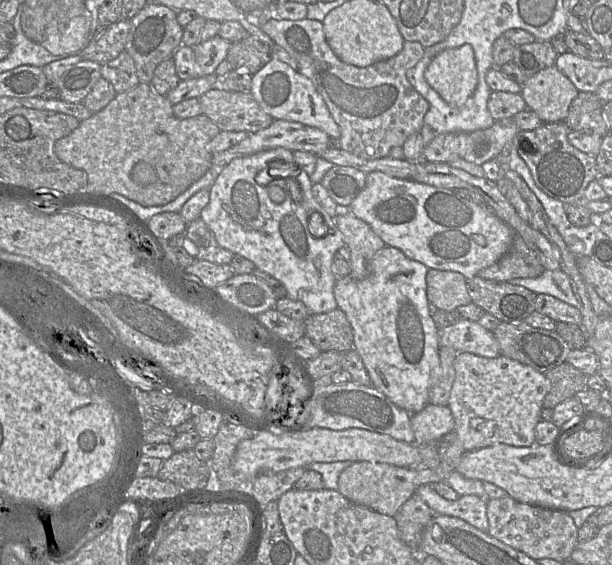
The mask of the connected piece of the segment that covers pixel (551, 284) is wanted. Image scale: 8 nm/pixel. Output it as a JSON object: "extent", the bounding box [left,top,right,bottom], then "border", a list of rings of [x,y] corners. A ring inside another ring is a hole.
{"extent":[507,269,579,309],"border":[[[561,269],[545,270],[536,278],[516,278],[507,282],[523,286],[537,295],[551,295],[579,309],[579,302],[572,289],[569,276]]]}

